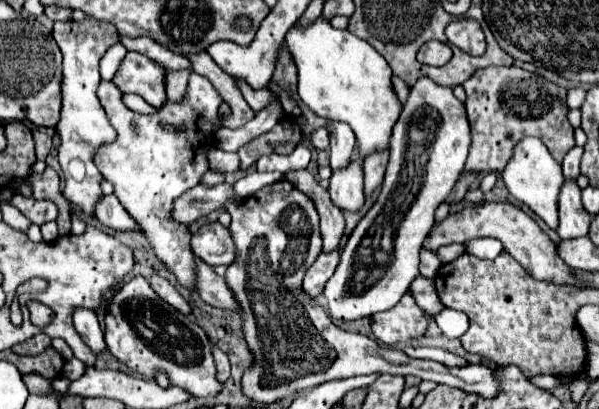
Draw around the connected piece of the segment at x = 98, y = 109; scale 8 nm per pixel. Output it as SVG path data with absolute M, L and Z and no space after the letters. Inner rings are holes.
M85 17L83 21L65 21L53 25L53 37L63 53L63 107L61 119L57 125L57 135L61 137L59 145L59 165L65 175L65 199L77 205L83 213L95 215L95 205L103 197L101 181L103 175L93 163L93 151L103 145L115 141L117 133L111 129L109 119L97 99L99 87L99 61L105 51L119 41L117 29L93 17Z

